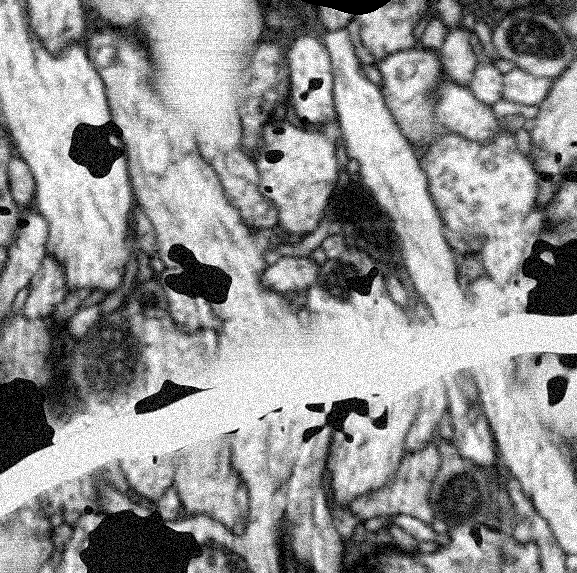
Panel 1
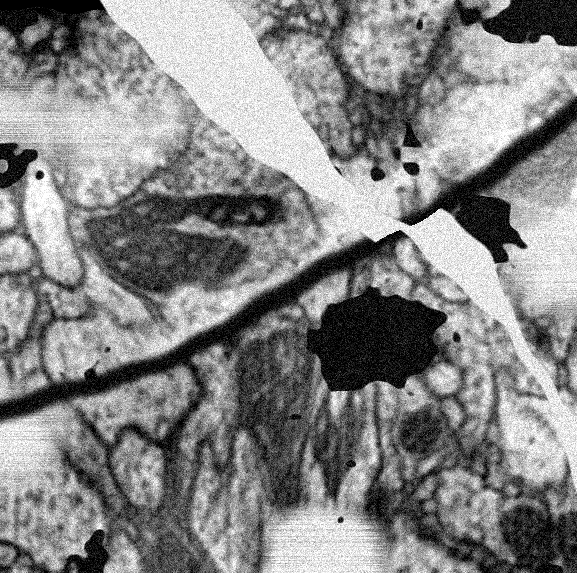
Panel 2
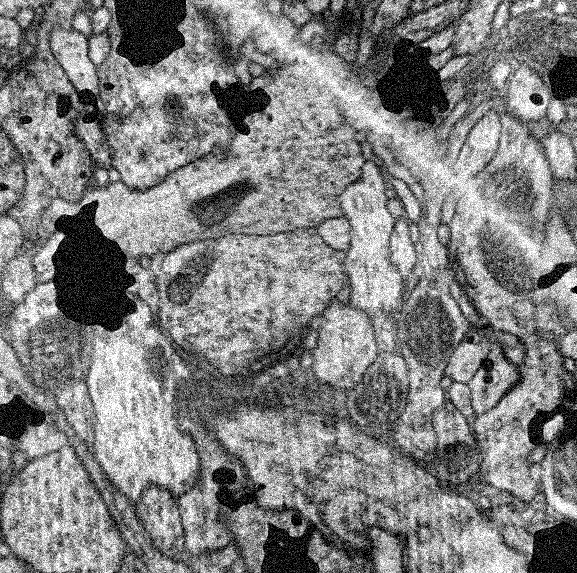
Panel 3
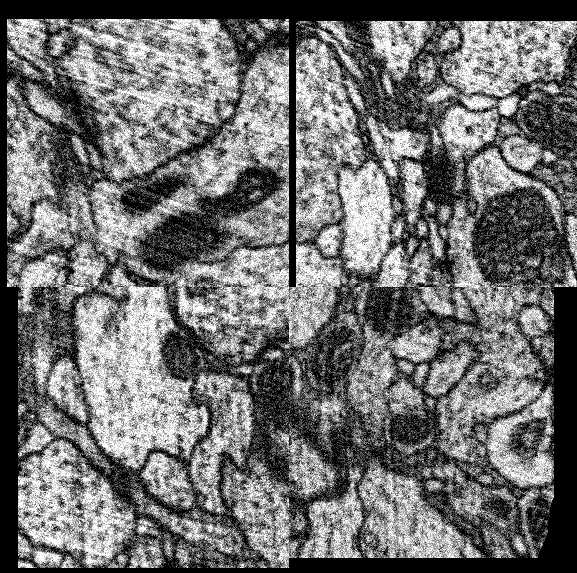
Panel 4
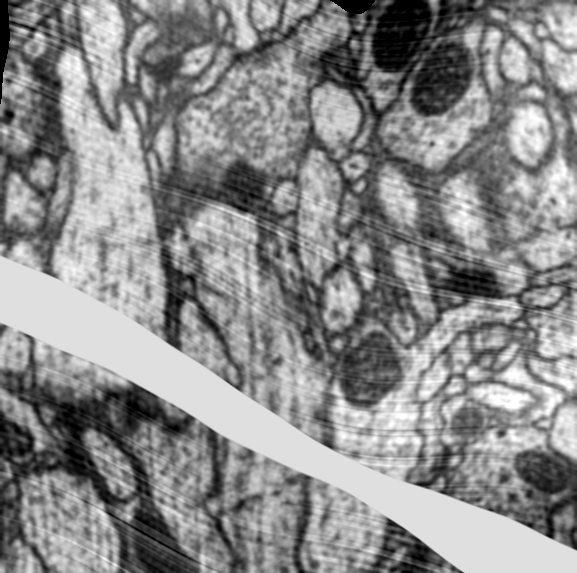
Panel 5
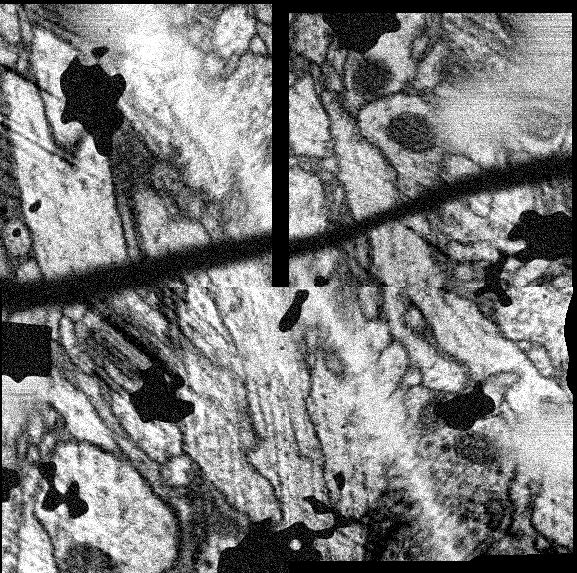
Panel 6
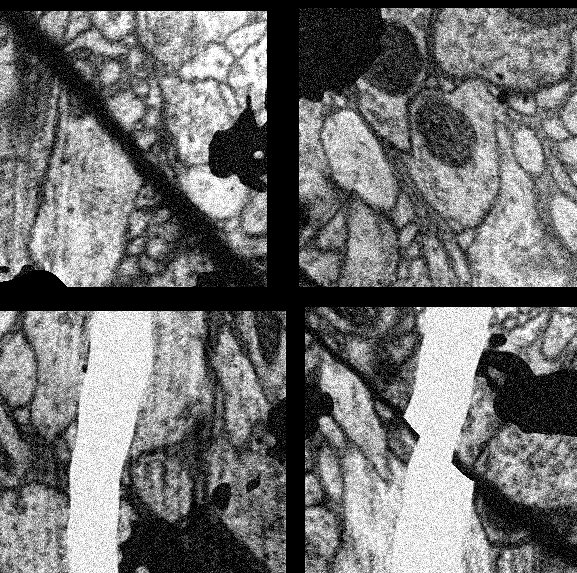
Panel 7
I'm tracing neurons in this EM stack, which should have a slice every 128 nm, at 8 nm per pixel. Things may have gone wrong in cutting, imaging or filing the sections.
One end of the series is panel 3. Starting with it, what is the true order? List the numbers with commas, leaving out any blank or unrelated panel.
3, 4, 2, 7, 5, 6, 1

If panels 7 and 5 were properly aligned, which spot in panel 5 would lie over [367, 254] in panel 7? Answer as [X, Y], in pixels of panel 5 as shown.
[316, 213]

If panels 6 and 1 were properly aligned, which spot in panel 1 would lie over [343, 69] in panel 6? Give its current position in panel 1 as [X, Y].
[356, 43]

